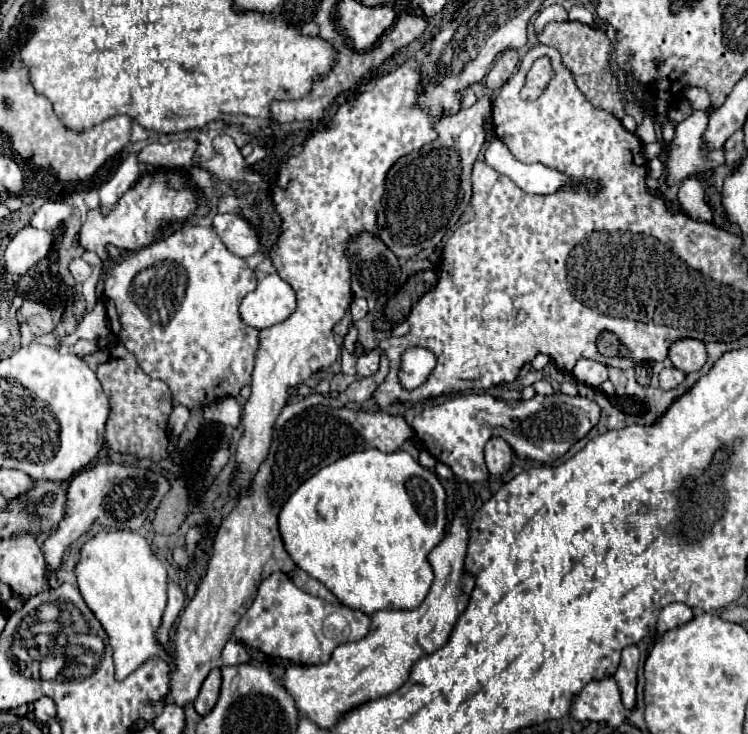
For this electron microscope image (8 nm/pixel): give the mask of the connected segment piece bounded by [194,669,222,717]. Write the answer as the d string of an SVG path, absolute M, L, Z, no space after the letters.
M212 669L210 675L206 677L206 681L204 681L204 685L202 685L200 693L198 693L198 697L194 699L194 709L196 709L198 715L204 717L204 715L208 715L212 711L212 707L218 701L218 695L220 695L220 683L222 683L220 669Z

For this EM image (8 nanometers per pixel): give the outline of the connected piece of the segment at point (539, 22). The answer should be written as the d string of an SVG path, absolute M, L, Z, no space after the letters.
M550 5L548 9L544 9L544 11L538 15L538 19L536 19L536 29L540 29L540 27L542 27L544 23L548 23L550 19L566 21L566 19L568 19L568 13L566 13L566 9L560 7L560 5Z

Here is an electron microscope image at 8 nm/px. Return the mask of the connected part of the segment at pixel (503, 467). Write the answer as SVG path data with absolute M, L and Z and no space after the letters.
M490 437L484 447L484 459L486 467L492 475L506 473L512 467L512 447L502 437Z

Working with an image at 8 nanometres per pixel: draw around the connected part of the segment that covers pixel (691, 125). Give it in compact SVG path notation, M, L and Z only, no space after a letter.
M712 109L694 111L688 119L676 125L676 137L670 145L668 157L668 185L682 181L686 175L702 175L724 163L724 149L710 151L704 143L704 133Z

